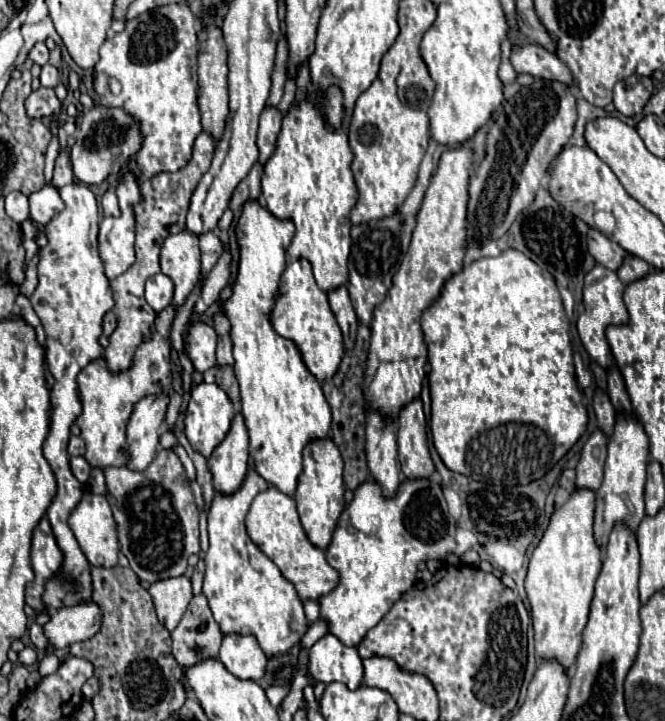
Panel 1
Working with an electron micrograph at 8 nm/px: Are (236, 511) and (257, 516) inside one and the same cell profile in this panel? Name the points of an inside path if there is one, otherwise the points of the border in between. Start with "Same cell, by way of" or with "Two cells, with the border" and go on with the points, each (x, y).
Two cells, with the border (271, 484), (268, 489), (256, 495), (246, 515), (245, 524), (250, 539), (278, 567)

